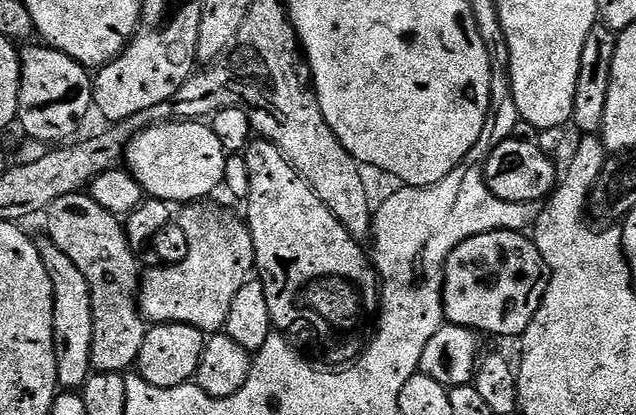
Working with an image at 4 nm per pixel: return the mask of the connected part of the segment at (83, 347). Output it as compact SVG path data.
M47 237L36 240L39 257L43 257L43 265L47 269L47 277L51 277L53 286L53 332L55 333L55 361L57 362L57 382L65 389L84 388L93 371L91 361L91 345L93 344L93 306L91 305L91 289L87 285L87 277L79 273L75 261L55 245Z

